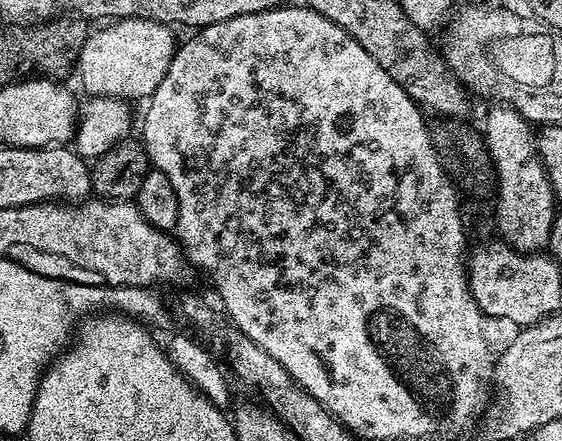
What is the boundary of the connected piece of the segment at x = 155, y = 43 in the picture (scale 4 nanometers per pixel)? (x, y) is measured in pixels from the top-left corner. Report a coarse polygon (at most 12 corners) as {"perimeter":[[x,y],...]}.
{"perimeter":[[154,20],[107,23],[83,39],[87,97],[148,98],[176,39]]}

